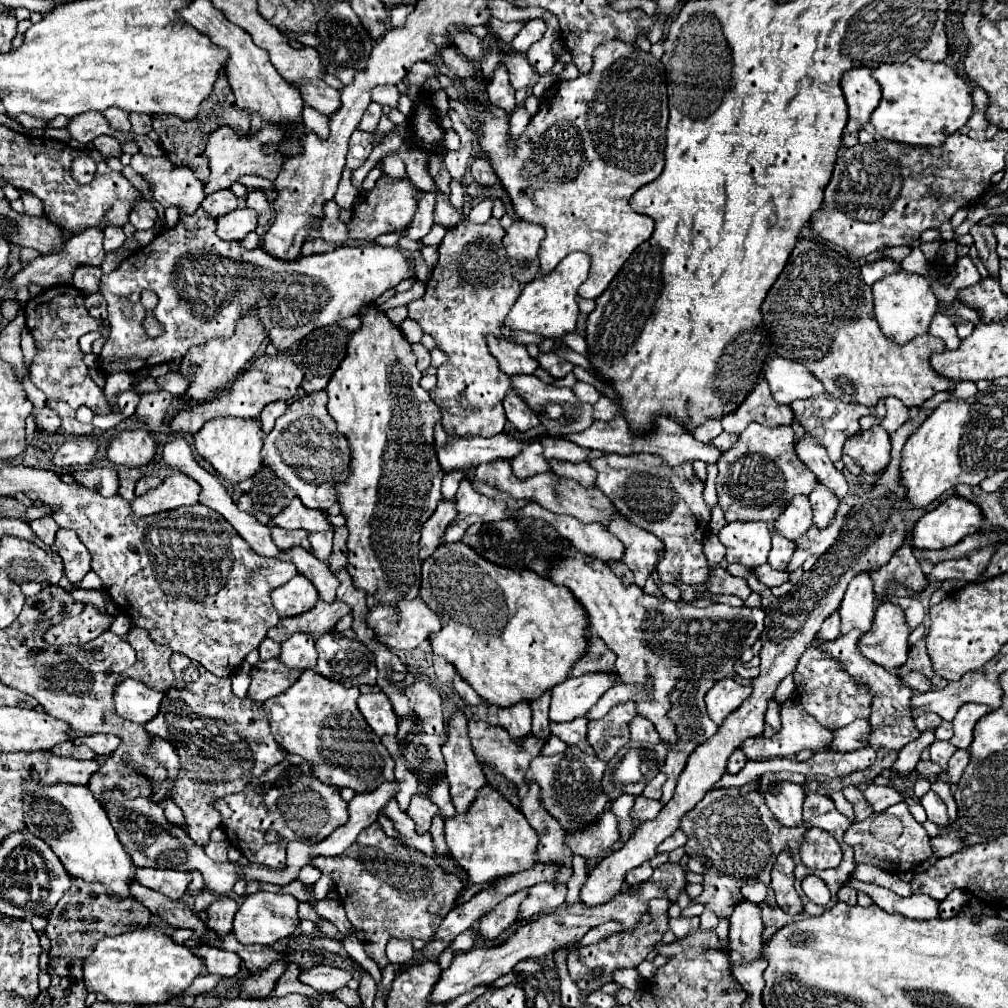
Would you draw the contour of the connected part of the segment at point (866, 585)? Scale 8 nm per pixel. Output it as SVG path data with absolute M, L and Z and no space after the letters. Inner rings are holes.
M868 571L854 575L838 611L842 619L840 633L848 633L854 627L862 633L870 629L874 619L874 585Z

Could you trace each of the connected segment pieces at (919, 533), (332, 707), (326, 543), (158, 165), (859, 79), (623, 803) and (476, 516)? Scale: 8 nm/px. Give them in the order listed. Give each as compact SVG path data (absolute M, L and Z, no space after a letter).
M952 495L952 497L944 499L936 509L928 511L926 515L922 515L918 519L918 523L914 525L914 531L912 531L912 547L914 547L914 551L946 549L946 547L952 547L958 541L962 541L966 535L980 531L980 527L982 527L982 511L978 507L974 507L968 499Z
M314 669L302 671L298 681L284 693L264 701L264 711L274 739L294 755L310 761L314 775L334 787L352 787L358 793L374 789L374 783L394 779L394 761L378 735L362 717L356 701L358 687L344 687Z
M332 529L330 531L326 531L326 533L310 533L308 535L308 539L310 539L310 545L312 545L312 549L310 549L310 553L316 557L316 559L320 559L320 561L326 561L328 559L328 555L330 555L330 551L332 551Z
M136 153L132 155L132 161L130 161L130 167L140 173L140 175L146 175L148 171L154 171L154 169L170 169L170 161L162 155L162 157L148 157L148 155L142 155L142 153Z
M856 67L844 73L842 89L848 103L846 133L858 133L880 103L880 85L874 81L868 67Z
M620 795L614 803L612 803L612 811L614 811L614 815L618 817L618 821L620 821L620 841L612 847L612 849L620 849L622 847L622 843L630 837L630 831L632 831L632 823L630 823L630 809L632 809L632 805L634 805L634 795Z
M466 477L460 481L460 489L456 493L456 507L458 507L458 515L454 517L454 521L448 525L446 533L444 533L444 541L446 543L454 543L460 541L462 535L466 533L466 529L474 523L492 523L492 521L502 521L508 519L512 513L508 511L508 507L504 503L492 501L488 497L482 497L474 485L470 485L472 481Z

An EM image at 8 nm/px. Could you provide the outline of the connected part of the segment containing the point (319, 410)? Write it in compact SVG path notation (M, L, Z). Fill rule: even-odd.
M316 391L302 399L294 399L288 411L276 419L274 429L264 437L264 463L276 471L302 499L306 507L330 509L338 503L336 485L350 477L352 451L348 439L334 429L336 421L326 411L326 393Z

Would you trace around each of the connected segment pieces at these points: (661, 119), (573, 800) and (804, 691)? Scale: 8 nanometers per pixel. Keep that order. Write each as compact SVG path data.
M612 41L612 43L604 43L594 51L594 67L592 73L588 75L580 75L574 81L560 81L558 85L552 85L540 99L540 111L530 119L530 125L524 133L524 137L520 137L518 141L518 151L510 153L510 149L506 147L506 137L508 137L508 115L502 109L478 109L476 119L480 121L480 131L482 131L482 139L480 139L480 147L482 153L492 161L492 167L498 175L498 179L502 181L504 189L508 191L514 211L520 219L524 221L532 221L532 223L540 223L546 229L546 239L542 241L540 247L540 265L542 265L542 273L548 273L554 269L554 265L558 265L562 261L562 257L566 257L572 251L584 251L592 257L592 267L590 267L590 275L588 279L582 283L580 287L580 297L584 299L596 299L600 297L606 287L610 285L610 281L614 279L614 275L620 271L620 267L626 263L626 259L630 257L630 253L644 241L650 239L652 231L654 231L654 221L650 221L648 215L640 215L630 207L630 197L646 183L654 181L662 169L664 169L664 135L666 135L666 123L668 123L668 97L666 97L666 75L664 75L664 65L654 59L650 53L640 51L636 45L626 45L622 41Z
M568 745L564 753L558 753L552 757L538 755L532 761L526 775L528 779L534 779L542 787L542 801L544 801L544 807L550 811L550 815L554 815L564 829L576 829L594 821L608 803L600 787L604 769L606 769L606 763L598 761L596 755L588 755L580 747Z
M808 647L800 655L794 671L794 683L798 685L798 701L802 703L806 713L826 729L838 729L842 725L850 725L860 717L870 717L870 691L858 685L834 659L830 659L816 647Z

